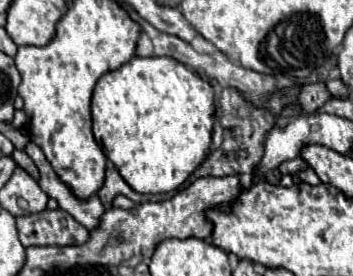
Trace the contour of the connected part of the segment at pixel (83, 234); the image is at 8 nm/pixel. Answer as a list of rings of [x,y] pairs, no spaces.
[[[61,208],[19,216],[17,228],[19,228],[19,240],[25,248],[73,246],[73,244],[85,244],[89,240],[89,230],[85,230],[69,212]]]

